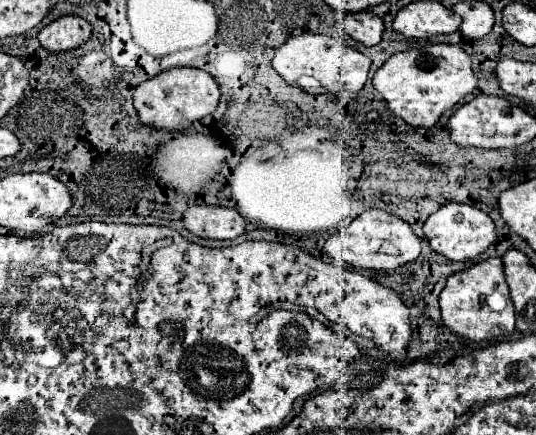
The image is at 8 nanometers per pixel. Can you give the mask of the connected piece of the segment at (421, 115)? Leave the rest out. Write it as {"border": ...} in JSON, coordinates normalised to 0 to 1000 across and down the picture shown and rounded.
{"border":[[[802,101],[735,124],[694,179],[724,248],[765,290],[802,294],[817,271],[888,202],[877,129],[854,101]]]}

